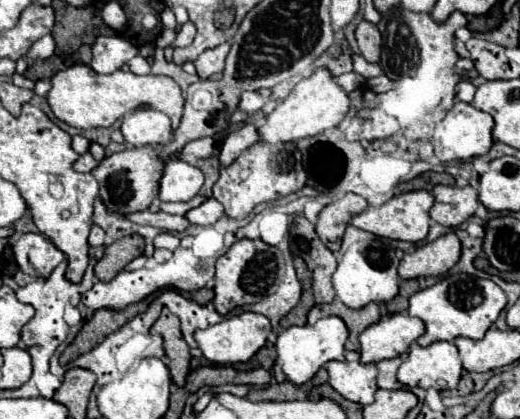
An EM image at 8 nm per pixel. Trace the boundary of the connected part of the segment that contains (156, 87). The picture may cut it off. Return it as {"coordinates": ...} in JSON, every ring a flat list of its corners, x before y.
{"coordinates":[[71,65,63,71,57,71,51,79,51,91,47,93,47,103,59,121,77,129,111,127,121,115,141,105,149,105,151,109,169,115,173,121,173,129,179,127,183,115,181,89,169,77,135,75,131,71,115,71,111,75,101,75,95,73,89,65]]}

